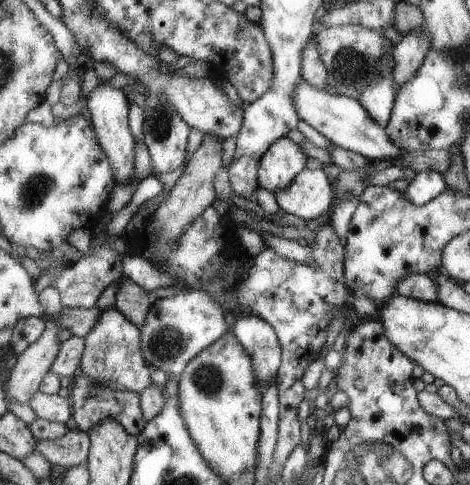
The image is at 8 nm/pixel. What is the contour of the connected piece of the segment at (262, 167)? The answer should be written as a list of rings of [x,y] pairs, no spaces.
[[[285,135],[271,144],[259,160],[258,186],[273,194],[275,190],[287,188],[303,168],[303,150]]]

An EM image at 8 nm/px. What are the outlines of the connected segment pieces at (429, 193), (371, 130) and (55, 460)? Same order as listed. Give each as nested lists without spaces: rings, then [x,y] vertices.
[[[423,170],[415,173],[415,178],[409,181],[407,188],[401,194],[413,206],[421,206],[439,196],[446,185],[442,175],[435,170]]]
[[[302,79],[295,86],[293,97],[293,105],[295,112],[298,113],[299,121],[311,126],[332,145],[355,152],[369,161],[391,162],[391,160],[399,158],[401,154],[405,154],[403,148],[399,148],[399,146],[395,146],[395,142],[391,142],[390,138],[387,137],[386,130],[381,128],[381,124],[369,117],[357,99],[329,94],[325,90],[317,90]]]
[[[73,427],[61,440],[39,441],[36,452],[43,454],[55,468],[73,468],[86,463],[90,456],[92,441],[88,432]]]

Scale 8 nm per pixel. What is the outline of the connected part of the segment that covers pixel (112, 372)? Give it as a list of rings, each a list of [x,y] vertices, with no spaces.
[[[117,308],[103,311],[95,328],[85,337],[86,352],[83,354],[80,372],[89,376],[91,382],[109,388],[109,390],[134,391],[139,393],[145,386],[152,384],[141,350],[139,329]]]

